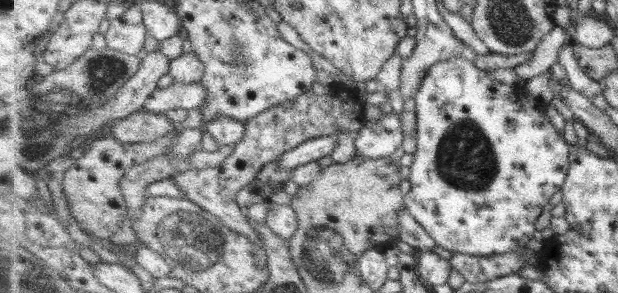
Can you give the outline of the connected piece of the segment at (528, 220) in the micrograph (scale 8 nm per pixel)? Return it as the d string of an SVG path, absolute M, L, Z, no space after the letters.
M462 57L441 61L430 68L414 99L417 104L418 124L418 131L414 138L417 140L418 148L414 154L414 161L409 167L408 180L412 183L412 188L405 196L406 209L434 237L441 248L452 253L461 252L472 256L490 256L521 251L523 248L533 245L534 232L536 232L534 224L538 222L538 216L544 212L544 208L550 204L550 198L562 190L571 167L571 147L564 141L562 134L556 132L554 124L548 120L548 116L546 116L547 103L539 97L532 96L523 86L510 86L496 80L491 76L491 73L476 68L472 61Z

